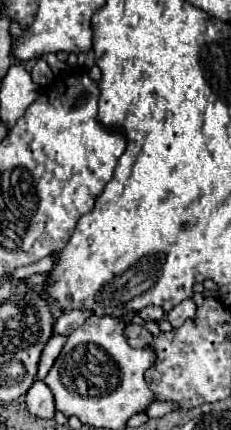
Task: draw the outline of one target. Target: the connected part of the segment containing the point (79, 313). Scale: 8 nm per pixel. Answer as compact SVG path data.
M71 309L71 311L63 313L63 315L55 321L55 331L53 331L53 333L69 335L69 333L73 333L77 327L81 327L81 325L89 319L89 315L91 315L89 309Z

